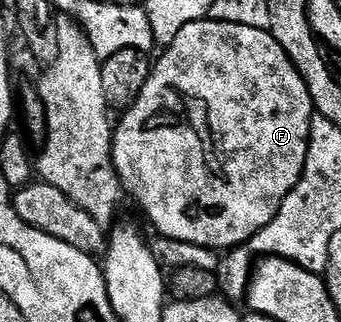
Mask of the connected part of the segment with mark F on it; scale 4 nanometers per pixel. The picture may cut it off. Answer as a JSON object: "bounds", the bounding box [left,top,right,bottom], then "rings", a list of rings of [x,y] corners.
{"bounds":[112,17,316,253],"rings":[[[207,17],[192,25],[184,25],[184,29],[176,33],[176,41],[172,41],[172,45],[165,48],[161,54],[151,66],[148,85],[144,85],[140,97],[136,97],[132,106],[119,118],[122,119],[119,123],[117,120],[112,131],[114,167],[122,180],[122,190],[129,198],[131,195],[138,202],[139,209],[150,218],[150,227],[164,238],[174,239],[176,242],[190,242],[217,253],[241,247],[256,233],[260,233],[264,225],[272,222],[290,190],[300,181],[308,157],[310,121],[316,114],[314,102],[308,93],[308,85],[304,85],[304,77],[300,77],[288,53],[280,49],[276,37],[269,31],[252,29],[248,25],[222,23],[218,19]]]}

